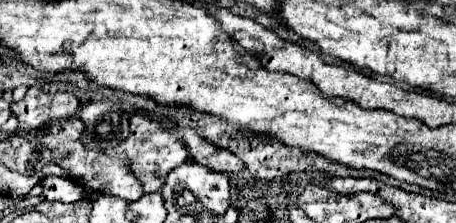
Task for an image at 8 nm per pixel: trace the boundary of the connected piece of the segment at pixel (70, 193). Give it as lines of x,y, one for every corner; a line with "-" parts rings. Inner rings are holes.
45,177
39,181
39,185
43,187
43,193
41,193
41,199
43,201
77,201
77,199
83,199
85,193
81,187
77,187
75,181
69,181
69,179
63,179
63,177

